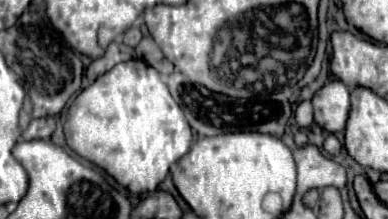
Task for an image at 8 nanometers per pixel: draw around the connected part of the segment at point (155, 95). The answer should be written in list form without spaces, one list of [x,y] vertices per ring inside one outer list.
[[[143,60],[121,62],[99,76],[75,98],[67,111],[67,122],[64,125],[67,146],[137,194],[155,192],[171,164],[189,152],[193,140],[191,126],[169,94],[167,84]]]

